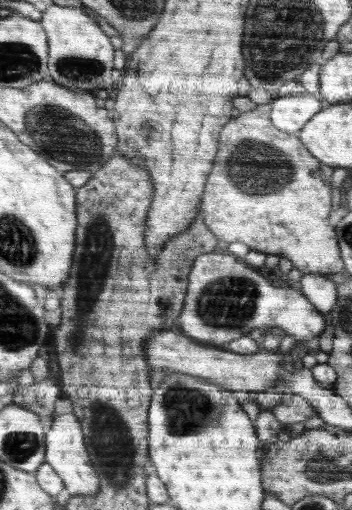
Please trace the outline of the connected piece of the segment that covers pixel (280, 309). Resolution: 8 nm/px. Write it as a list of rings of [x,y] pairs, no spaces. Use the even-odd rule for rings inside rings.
[[[226,249],[200,255],[192,267],[192,291],[188,307],[180,315],[179,331],[193,341],[223,347],[243,338],[258,327],[279,328],[297,341],[311,340],[323,334],[324,317],[298,290],[272,287],[262,275],[236,261]]]

